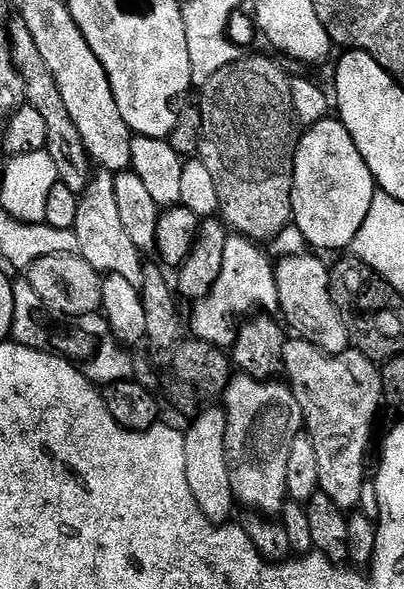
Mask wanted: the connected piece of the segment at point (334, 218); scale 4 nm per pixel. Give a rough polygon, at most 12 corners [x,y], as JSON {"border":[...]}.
{"border":[[340,118],[298,138],[291,223],[352,248],[378,191]]}

